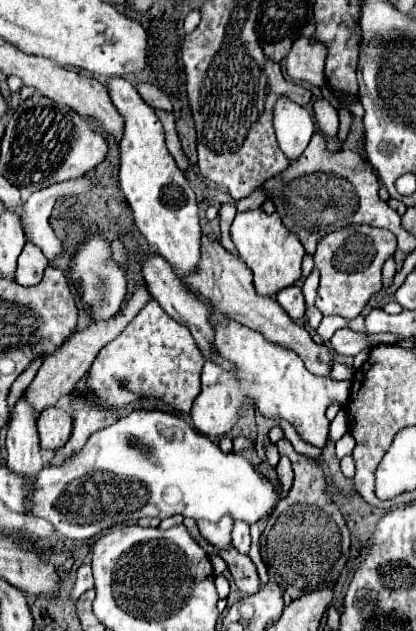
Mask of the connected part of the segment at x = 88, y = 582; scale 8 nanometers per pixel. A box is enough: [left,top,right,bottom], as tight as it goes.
[70,562,94,602]

